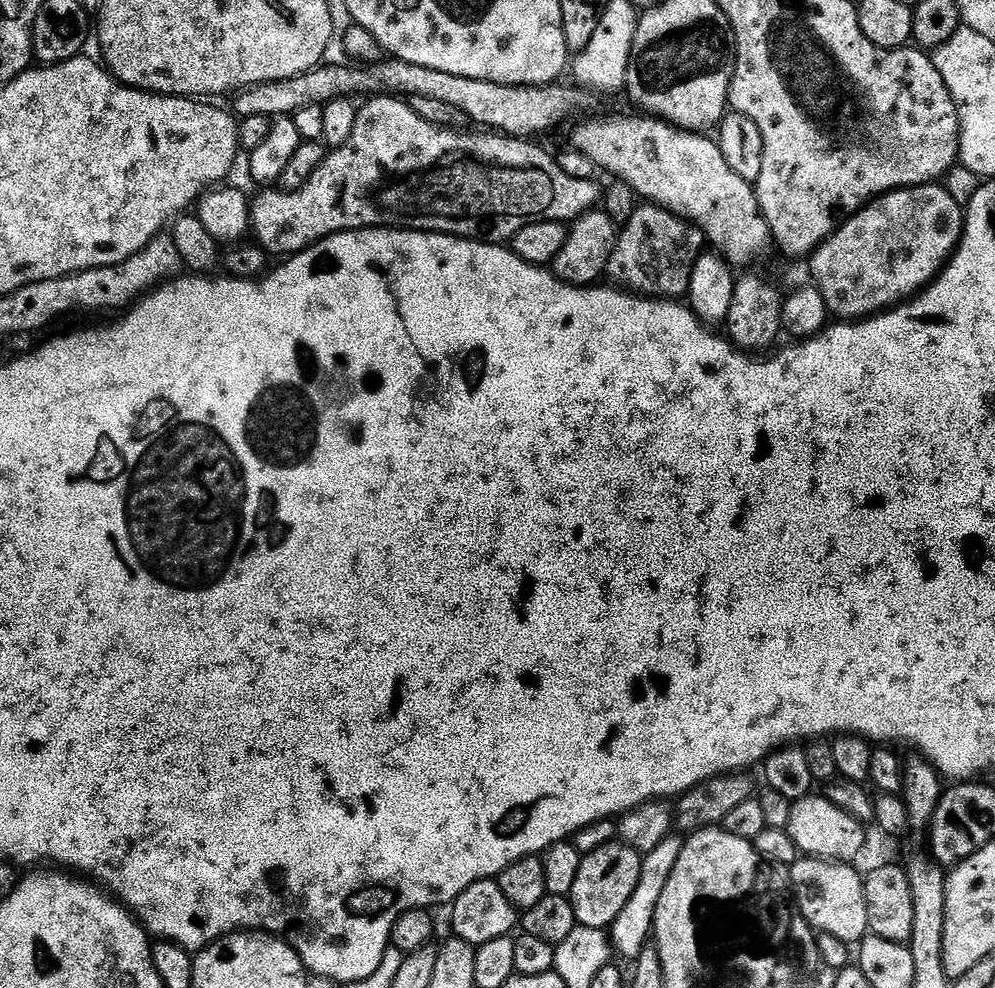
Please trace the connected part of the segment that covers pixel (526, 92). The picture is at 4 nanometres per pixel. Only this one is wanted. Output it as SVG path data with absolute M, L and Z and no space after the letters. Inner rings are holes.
M384 58L373 66L349 66L328 64L311 68L308 72L294 78L286 78L269 84L257 84L254 88L245 88L235 97L237 117L245 116L282 116L295 117L298 110L306 106L323 106L331 100L345 98L368 98L373 94L395 94L400 98L421 95L446 102L449 106L468 116L474 125L485 124L485 129L517 138L538 138L543 132L559 126L568 120L580 108L581 93L575 87L563 88L557 82L551 86L538 88L515 88L510 84L494 84L485 80L471 80L454 74L442 74L440 70L430 70L424 66L411 64L405 60ZM352 67L352 68L347 68ZM576 92L577 93L576 93Z

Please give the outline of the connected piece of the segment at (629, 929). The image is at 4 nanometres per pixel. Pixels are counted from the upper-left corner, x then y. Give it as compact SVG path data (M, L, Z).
M669 834L656 849L641 859L638 886L634 886L634 894L630 894L630 902L622 906L622 914L612 923L610 929L611 951L628 962L635 962L642 950L649 947L656 926L658 898L662 898L662 890L666 890L666 882L670 882L670 874L674 874L674 866L678 862L678 854L684 848L684 840L679 835Z

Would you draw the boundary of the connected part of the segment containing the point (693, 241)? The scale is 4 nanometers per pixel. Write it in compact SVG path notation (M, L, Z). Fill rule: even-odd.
M649 202L637 205L632 217L619 231L616 249L607 263L605 279L622 280L622 288L628 290L628 282L636 280L670 280L686 276L691 272L706 239L703 231L693 224L687 224L677 215Z

